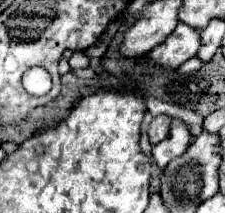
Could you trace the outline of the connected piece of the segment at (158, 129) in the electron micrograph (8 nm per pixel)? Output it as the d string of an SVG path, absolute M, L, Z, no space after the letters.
M160 114L156 116L152 122L150 122L150 128L148 128L148 138L152 144L158 144L166 138L166 134L170 132L170 122L172 118L166 116L166 114Z

